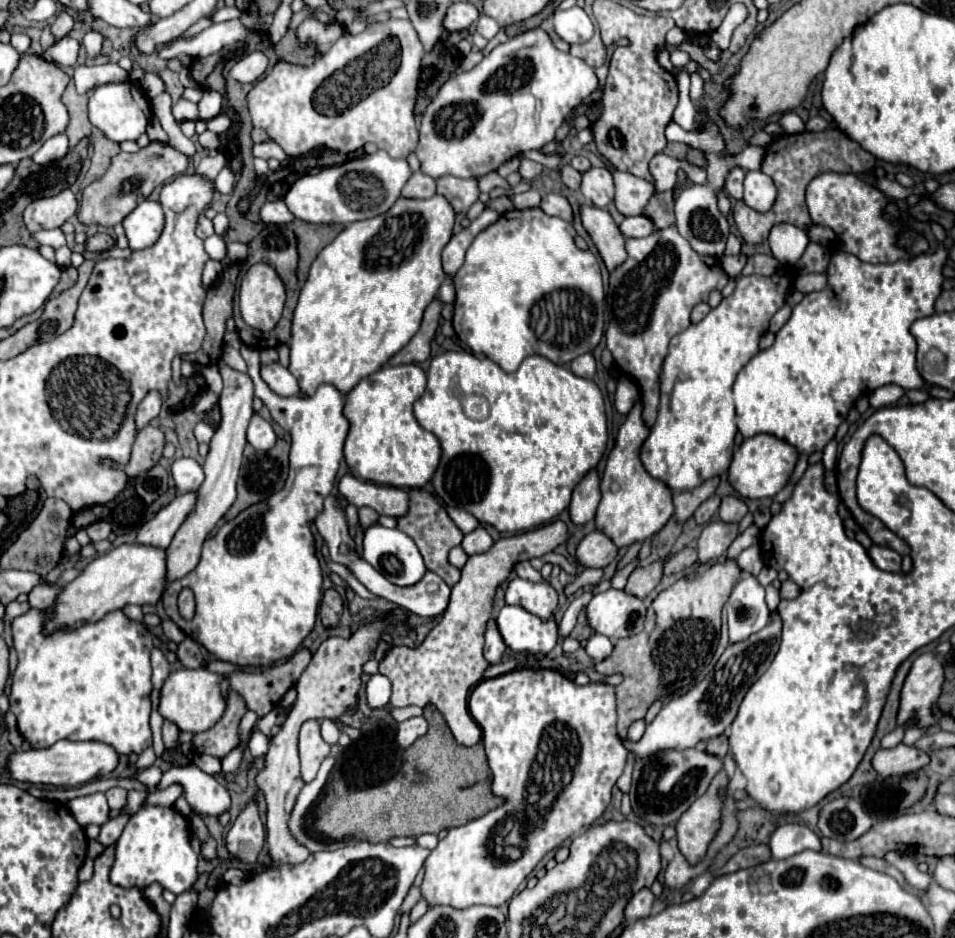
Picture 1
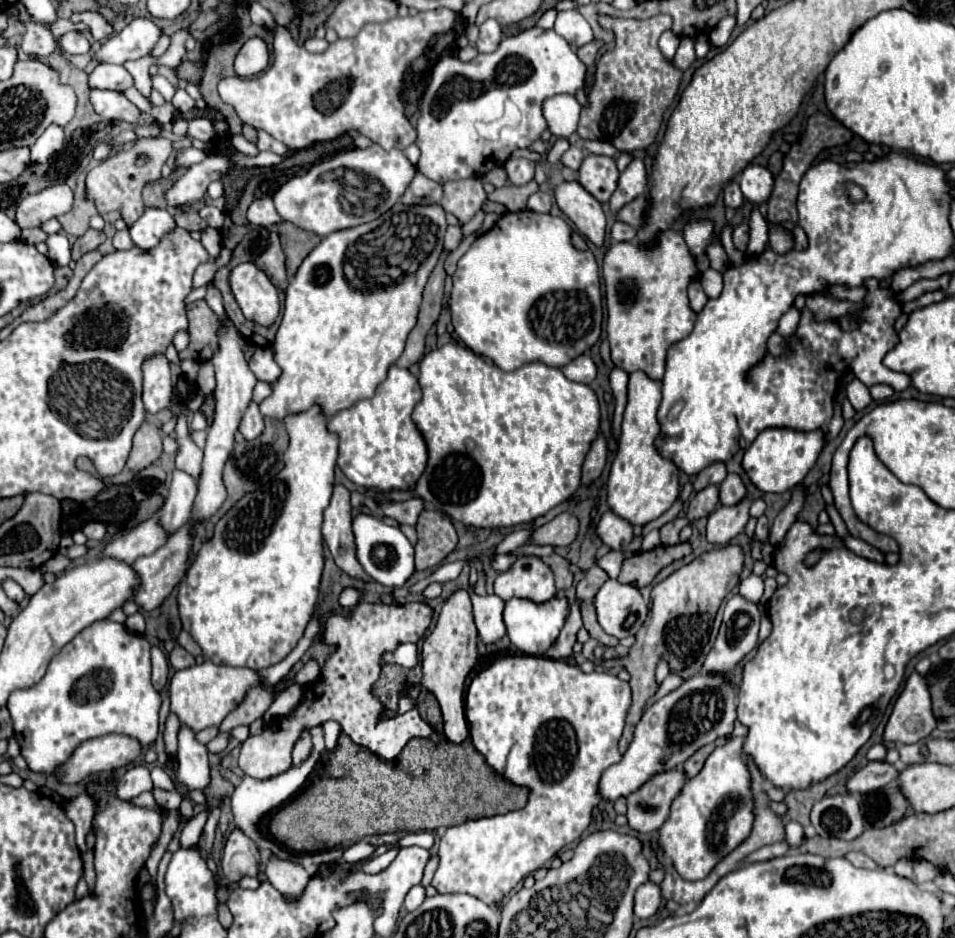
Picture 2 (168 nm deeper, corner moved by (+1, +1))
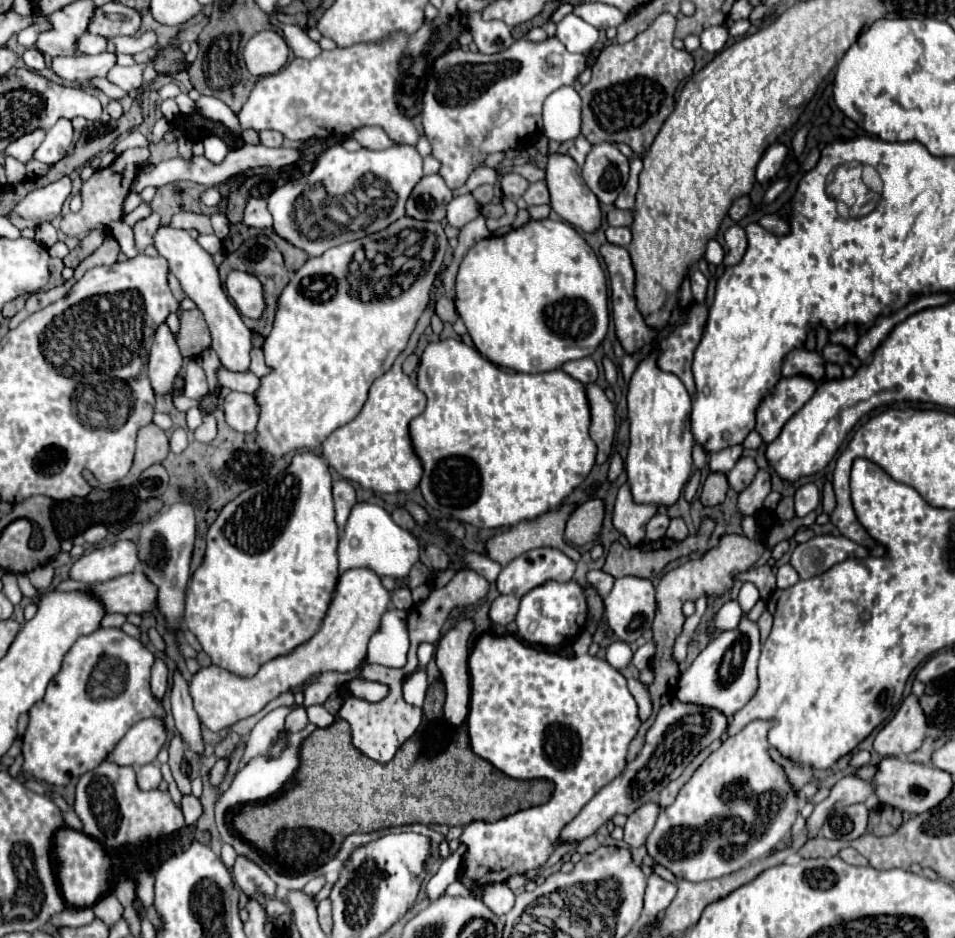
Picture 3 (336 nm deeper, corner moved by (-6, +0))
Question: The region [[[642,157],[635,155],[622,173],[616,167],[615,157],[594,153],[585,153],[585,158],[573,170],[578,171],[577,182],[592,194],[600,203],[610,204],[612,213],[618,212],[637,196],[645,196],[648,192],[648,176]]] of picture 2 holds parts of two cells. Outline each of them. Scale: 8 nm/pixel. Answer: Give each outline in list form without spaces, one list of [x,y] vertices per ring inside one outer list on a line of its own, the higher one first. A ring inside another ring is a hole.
[[[586,152],[583,161],[573,170],[578,171],[577,182],[598,202],[610,201],[620,177],[615,157]]]
[[[635,155],[618,180],[616,191],[612,194],[609,204],[612,213],[618,212],[637,196],[645,196],[648,192],[648,176],[642,157]]]

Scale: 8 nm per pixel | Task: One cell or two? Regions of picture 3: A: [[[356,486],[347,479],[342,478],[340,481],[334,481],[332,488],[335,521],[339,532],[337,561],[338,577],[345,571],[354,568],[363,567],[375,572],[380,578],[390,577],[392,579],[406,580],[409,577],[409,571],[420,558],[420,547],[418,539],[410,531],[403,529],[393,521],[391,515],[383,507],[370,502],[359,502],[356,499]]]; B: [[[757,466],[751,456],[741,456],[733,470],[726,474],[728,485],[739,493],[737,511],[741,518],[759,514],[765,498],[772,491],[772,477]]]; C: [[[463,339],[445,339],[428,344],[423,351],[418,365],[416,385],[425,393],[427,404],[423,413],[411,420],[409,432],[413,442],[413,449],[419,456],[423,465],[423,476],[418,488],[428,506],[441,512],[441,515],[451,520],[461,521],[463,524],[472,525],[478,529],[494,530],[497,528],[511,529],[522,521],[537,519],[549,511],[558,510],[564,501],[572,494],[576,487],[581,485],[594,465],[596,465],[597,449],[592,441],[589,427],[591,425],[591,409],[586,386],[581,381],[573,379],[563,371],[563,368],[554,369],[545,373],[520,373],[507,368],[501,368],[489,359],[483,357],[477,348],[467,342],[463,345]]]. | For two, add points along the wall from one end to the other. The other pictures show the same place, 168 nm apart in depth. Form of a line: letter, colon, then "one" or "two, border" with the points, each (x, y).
A: two, border (357, 501), (348, 514), (344, 529), (339, 535)
B: two, border (758, 470), (750, 483), (739, 494)
C: one

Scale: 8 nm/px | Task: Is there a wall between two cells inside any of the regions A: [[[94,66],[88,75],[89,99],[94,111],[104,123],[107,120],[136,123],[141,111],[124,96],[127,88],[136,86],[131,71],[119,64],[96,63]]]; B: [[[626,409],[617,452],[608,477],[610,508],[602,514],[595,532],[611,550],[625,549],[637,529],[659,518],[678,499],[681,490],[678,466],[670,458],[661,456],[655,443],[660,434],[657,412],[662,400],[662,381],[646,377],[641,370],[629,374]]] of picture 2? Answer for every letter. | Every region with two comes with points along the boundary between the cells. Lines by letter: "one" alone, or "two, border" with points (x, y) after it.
A: two, border (91, 89), (93, 87), (107, 88), (123, 93)
B: two, border (610, 509), (624, 517), (637, 528)

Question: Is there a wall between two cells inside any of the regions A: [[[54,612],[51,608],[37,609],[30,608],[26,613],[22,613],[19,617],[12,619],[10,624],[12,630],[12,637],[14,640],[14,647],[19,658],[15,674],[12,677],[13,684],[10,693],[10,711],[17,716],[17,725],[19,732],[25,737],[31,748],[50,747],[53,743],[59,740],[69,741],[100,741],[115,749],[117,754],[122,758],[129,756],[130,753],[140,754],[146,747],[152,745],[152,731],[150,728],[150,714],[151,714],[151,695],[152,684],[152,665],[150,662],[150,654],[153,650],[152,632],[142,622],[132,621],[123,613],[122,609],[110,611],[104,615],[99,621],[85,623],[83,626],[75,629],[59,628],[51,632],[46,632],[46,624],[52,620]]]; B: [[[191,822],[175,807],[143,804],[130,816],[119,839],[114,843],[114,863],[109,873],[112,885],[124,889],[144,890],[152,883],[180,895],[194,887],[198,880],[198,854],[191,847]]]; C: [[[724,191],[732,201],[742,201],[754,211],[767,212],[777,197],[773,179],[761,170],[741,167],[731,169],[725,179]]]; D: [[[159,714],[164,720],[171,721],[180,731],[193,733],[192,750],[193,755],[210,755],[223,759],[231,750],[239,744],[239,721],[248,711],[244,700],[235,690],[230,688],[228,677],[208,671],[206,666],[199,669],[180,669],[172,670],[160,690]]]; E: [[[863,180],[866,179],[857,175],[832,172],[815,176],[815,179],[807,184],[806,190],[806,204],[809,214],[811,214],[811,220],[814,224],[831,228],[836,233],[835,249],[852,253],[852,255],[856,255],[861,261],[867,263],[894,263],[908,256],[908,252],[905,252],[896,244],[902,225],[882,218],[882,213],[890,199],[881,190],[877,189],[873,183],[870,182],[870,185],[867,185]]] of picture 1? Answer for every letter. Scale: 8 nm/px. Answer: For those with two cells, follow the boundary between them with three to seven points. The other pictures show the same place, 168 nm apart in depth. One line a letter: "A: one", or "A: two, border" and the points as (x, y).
A: one
B: one
C: two, border (746, 169), (743, 185), (741, 200)
D: two, border (230, 688), (226, 693), (225, 708), (218, 720), (209, 728), (193, 734)
E: one

